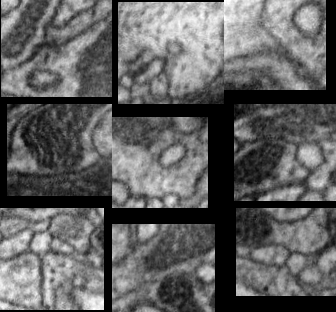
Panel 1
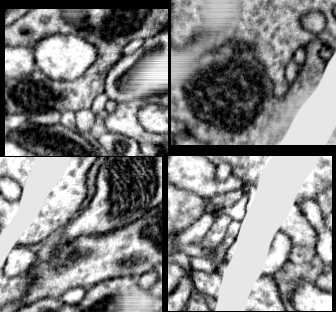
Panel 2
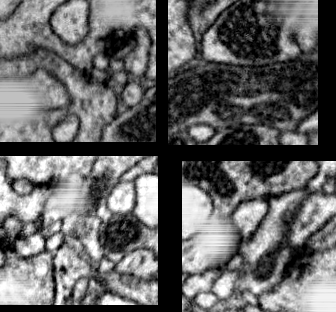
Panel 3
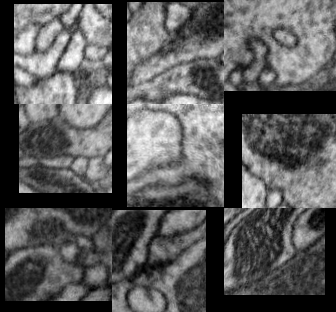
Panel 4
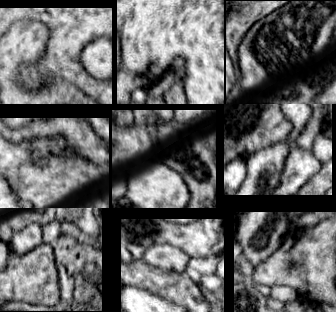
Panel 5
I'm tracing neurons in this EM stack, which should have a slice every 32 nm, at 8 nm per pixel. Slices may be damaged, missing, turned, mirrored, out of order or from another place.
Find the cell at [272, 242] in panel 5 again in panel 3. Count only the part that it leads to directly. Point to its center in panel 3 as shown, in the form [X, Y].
[267, 257]

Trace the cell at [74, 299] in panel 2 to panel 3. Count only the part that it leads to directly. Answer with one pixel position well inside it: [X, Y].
[201, 133]

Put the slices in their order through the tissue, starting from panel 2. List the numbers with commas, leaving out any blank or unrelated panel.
2, 4, 1, 5, 3

